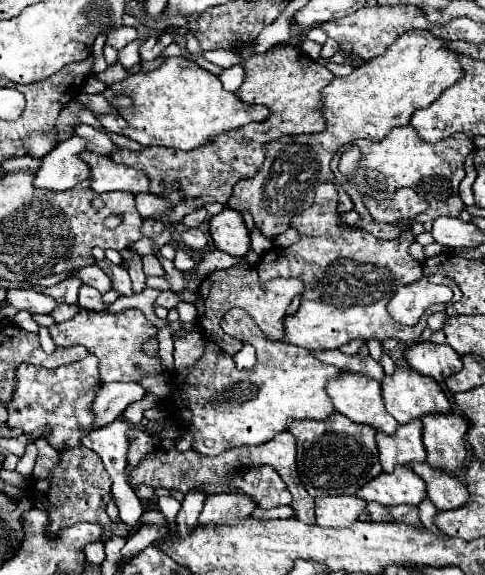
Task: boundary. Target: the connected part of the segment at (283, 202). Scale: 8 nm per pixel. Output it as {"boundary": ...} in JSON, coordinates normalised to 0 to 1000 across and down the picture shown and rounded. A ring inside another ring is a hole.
{"boundary":[[[843,54],[843,57],[827,61],[827,68],[819,68],[794,96],[786,96],[769,106],[753,106],[748,113],[732,117],[720,134],[687,137],[674,151],[662,155],[662,169],[666,169],[662,197],[674,214],[670,228],[641,231],[641,235],[616,235],[616,238],[584,238],[575,245],[555,249],[551,252],[551,277],[546,277],[538,297],[522,311],[493,315],[480,329],[480,339],[468,357],[489,367],[518,370],[526,381],[526,391],[534,395],[534,402],[546,412],[551,409],[571,412],[584,402],[592,402],[600,377],[616,374],[637,357],[645,357],[649,325],[670,315],[689,315],[678,283],[703,256],[724,252],[732,242],[786,245],[802,231],[802,224],[810,224],[819,217],[823,221],[843,217],[852,193],[885,186],[897,172],[905,172],[905,165],[918,155],[926,155],[930,148],[942,144],[942,137],[951,137],[955,120],[946,113],[946,96],[913,85],[913,75],[922,75],[922,71],[893,64],[885,54]]]}

